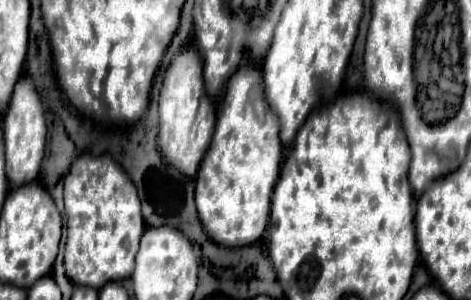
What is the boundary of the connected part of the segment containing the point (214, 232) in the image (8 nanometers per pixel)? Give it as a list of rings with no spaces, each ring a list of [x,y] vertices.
[[[240,67],[238,73],[232,75],[226,97],[222,103],[222,113],[218,115],[216,131],[206,151],[206,157],[198,169],[196,177],[196,209],[200,223],[208,237],[224,247],[246,247],[260,239],[268,225],[270,217],[270,197],[274,185],[278,181],[282,161],[282,143],[278,137],[278,117],[268,107],[262,89],[262,75],[252,67]]]

